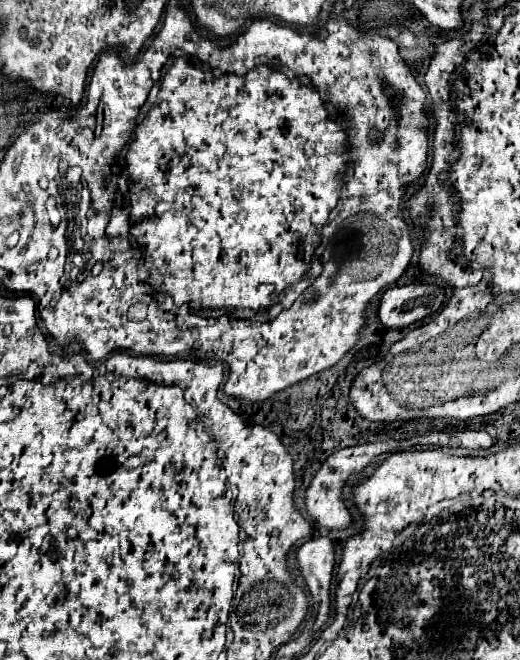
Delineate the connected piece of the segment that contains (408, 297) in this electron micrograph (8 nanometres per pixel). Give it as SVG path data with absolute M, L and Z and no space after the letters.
M435 285L391 287L381 295L377 317L385 327L401 329L443 307L445 293Z

